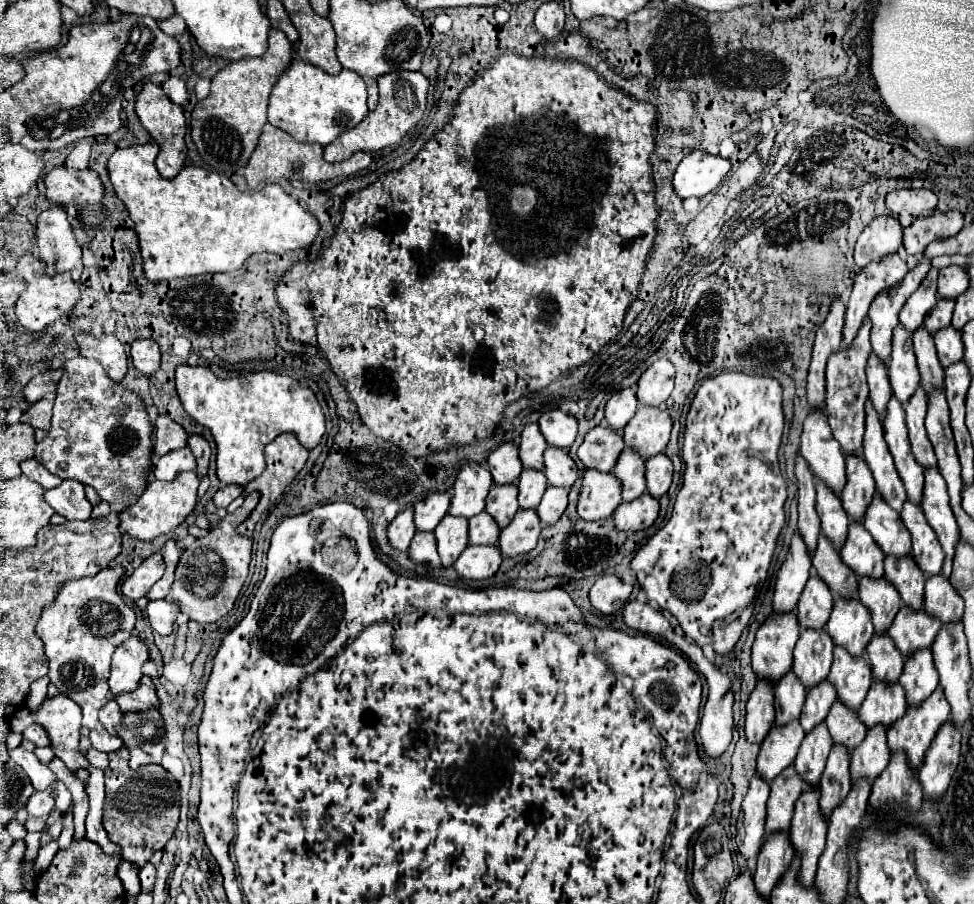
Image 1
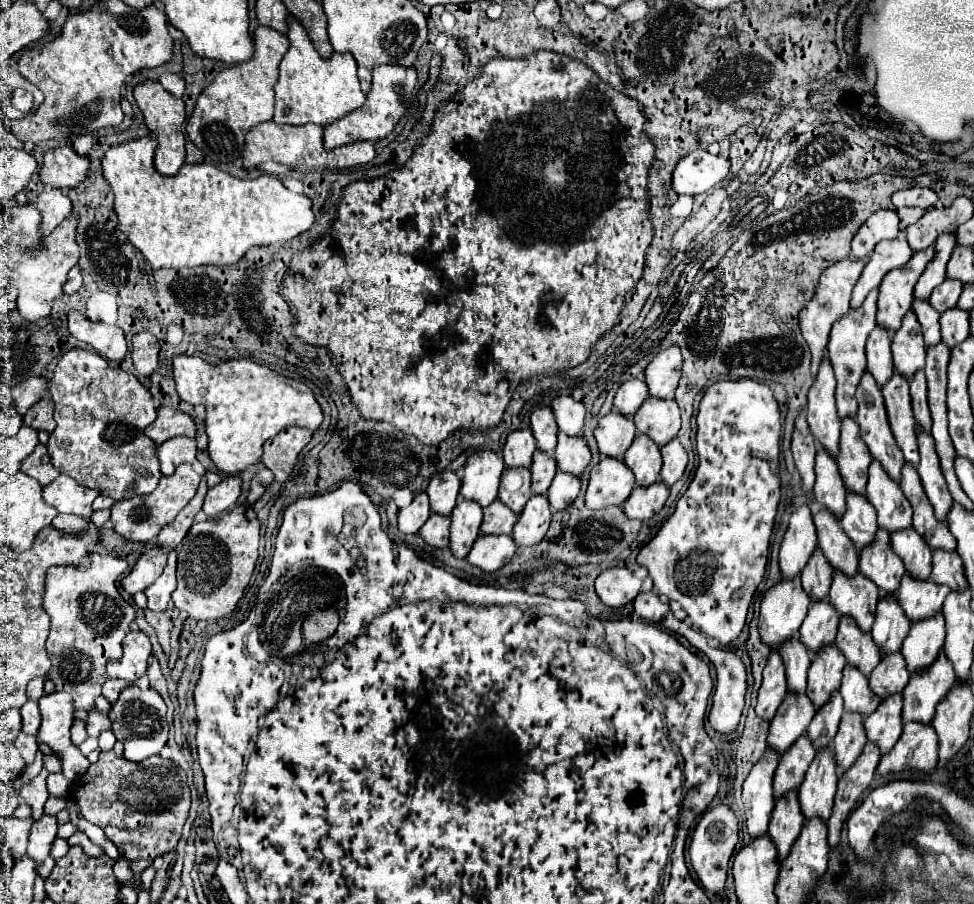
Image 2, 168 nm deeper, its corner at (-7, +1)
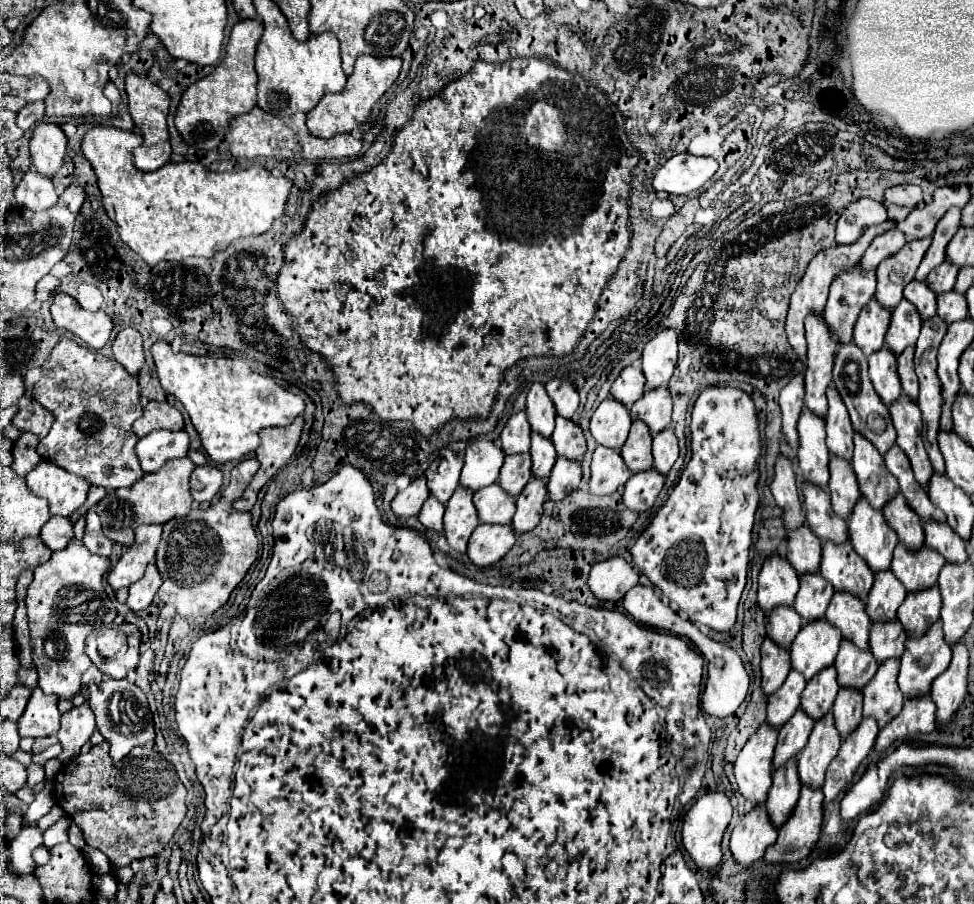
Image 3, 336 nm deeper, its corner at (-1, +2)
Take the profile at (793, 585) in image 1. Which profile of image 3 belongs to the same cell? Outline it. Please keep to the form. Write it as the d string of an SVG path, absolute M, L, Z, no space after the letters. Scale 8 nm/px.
M778 454L778 460L774 464L776 476L770 484L770 490L776 498L776 504L784 510L784 524L788 530L798 528L806 522L806 518L800 512L800 494L796 490L796 476L792 470L792 464L786 454Z

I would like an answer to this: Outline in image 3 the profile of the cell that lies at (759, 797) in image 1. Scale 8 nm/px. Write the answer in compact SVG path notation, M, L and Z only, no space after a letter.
M766 722L746 740L736 762L734 774L740 794L746 798L748 808L764 804L772 786L772 756L778 730L766 726Z

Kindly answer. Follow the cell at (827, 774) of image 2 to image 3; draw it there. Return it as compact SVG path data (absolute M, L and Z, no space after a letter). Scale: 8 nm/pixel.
M824 714L824 718L820 718L820 722L814 724L808 744L798 754L800 780L812 788L822 788L826 768L838 754L840 744L842 738L834 726L832 714Z

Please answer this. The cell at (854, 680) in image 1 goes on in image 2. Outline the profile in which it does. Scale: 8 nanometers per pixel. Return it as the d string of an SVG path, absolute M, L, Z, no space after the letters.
M840 617L836 647L842 651L848 665L862 671L862 675L866 679L870 677L874 667L878 667L878 663L882 661L882 655L880 655L878 647L874 645L870 633L862 633L856 627L854 619L850 619L850 617Z

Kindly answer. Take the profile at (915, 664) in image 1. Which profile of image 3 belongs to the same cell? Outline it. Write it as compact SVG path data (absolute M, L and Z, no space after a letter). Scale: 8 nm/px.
M932 586L932 590L908 592L904 604L900 604L898 620L902 622L908 636L918 638L928 630L932 622L940 618L940 606L942 598L938 586Z

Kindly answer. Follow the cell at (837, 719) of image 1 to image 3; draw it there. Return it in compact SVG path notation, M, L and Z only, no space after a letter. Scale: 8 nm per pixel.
M844 640L840 642L840 652L834 664L838 670L840 686L864 688L878 670L878 662L876 658L872 658L870 650L860 650L858 646L852 646L852 642Z

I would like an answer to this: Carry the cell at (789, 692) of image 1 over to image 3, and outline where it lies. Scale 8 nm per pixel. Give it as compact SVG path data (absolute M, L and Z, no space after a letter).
M778 606L772 614L766 614L766 634L784 648L790 648L802 624L802 618L792 610L792 606Z

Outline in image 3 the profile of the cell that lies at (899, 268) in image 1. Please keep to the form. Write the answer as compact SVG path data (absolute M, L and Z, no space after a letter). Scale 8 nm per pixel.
M892 228L892 230L888 230L888 232L876 236L874 242L872 242L872 244L868 246L868 250L864 252L864 256L862 256L862 260L860 260L860 266L862 266L864 270L876 270L878 264L880 264L884 258L896 254L904 244L906 244L906 236L904 236L898 228Z

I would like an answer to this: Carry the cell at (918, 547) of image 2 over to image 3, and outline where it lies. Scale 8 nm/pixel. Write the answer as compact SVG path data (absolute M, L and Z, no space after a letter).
M900 492L888 506L884 506L882 512L904 546L908 546L910 550L918 550L924 544L922 522L916 518L916 514L912 514L912 510L908 510L908 502L904 502L904 496Z

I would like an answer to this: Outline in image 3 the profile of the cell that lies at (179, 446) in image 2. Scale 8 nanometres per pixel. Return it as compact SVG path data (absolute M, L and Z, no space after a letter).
M154 430L152 434L146 434L146 438L140 438L134 446L134 452L140 460L140 468L150 474L162 468L166 460L182 458L186 456L190 446L190 438L184 430L172 432L172 430Z

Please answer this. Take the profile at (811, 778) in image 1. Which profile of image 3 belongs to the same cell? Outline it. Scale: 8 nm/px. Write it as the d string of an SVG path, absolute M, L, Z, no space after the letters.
M832 664L828 670L822 670L820 674L816 674L816 678L810 678L806 682L804 694L800 696L802 710L814 720L822 718L832 708L838 690L840 686L836 682L836 668Z

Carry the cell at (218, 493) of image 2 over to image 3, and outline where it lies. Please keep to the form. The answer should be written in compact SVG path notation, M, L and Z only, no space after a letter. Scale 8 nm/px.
M210 464L196 466L190 474L190 492L196 502L210 502L222 486L222 472Z

